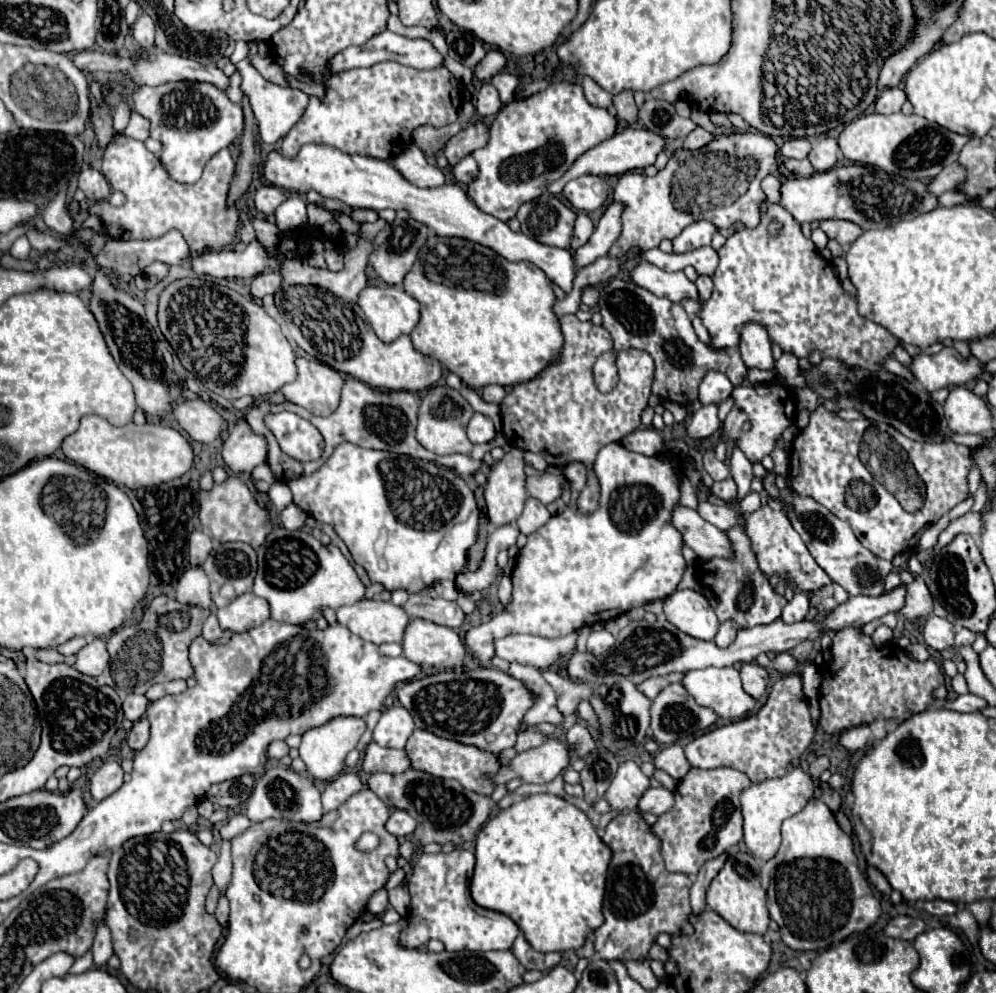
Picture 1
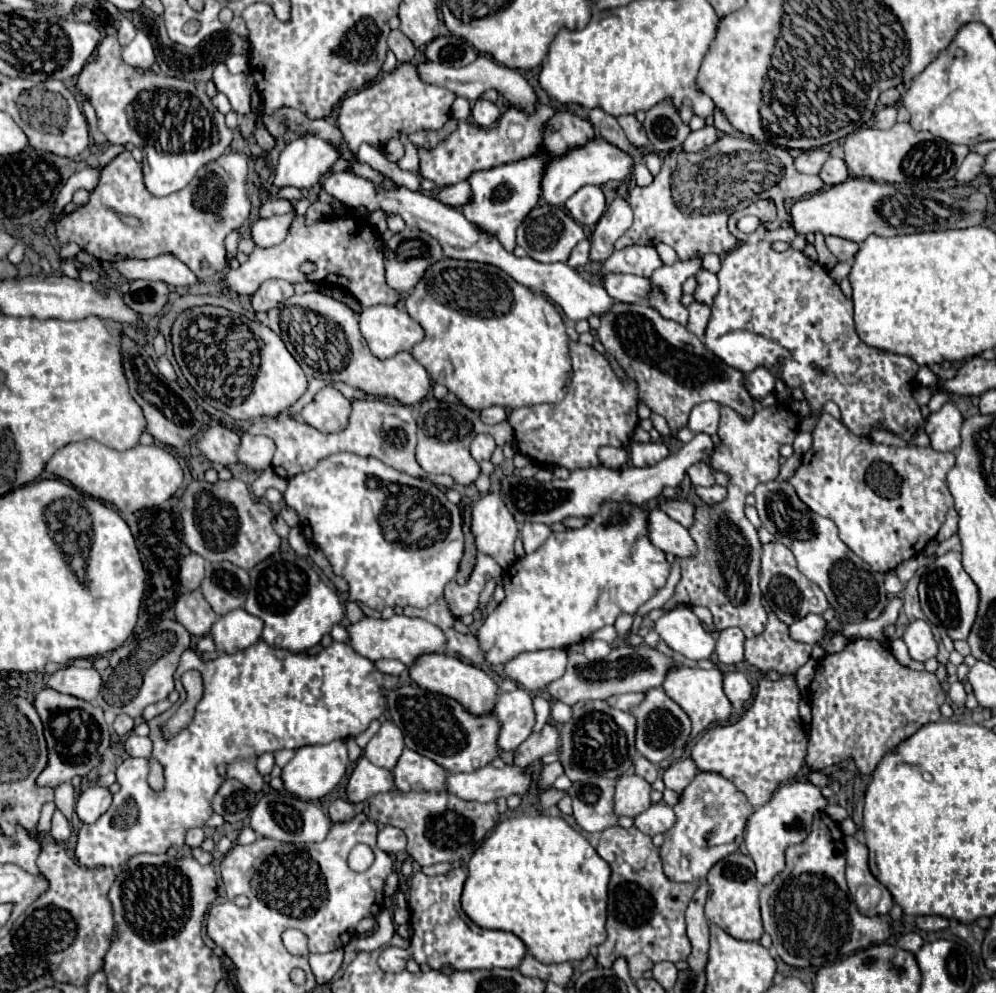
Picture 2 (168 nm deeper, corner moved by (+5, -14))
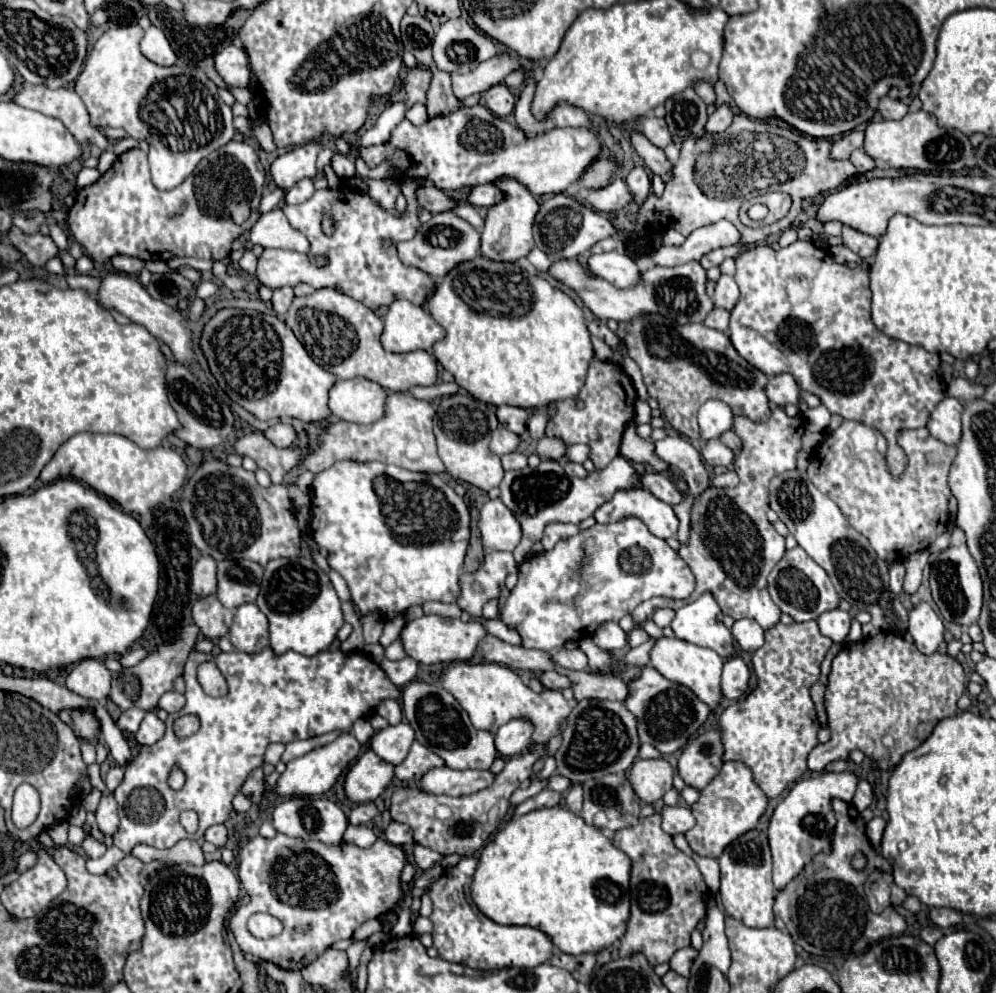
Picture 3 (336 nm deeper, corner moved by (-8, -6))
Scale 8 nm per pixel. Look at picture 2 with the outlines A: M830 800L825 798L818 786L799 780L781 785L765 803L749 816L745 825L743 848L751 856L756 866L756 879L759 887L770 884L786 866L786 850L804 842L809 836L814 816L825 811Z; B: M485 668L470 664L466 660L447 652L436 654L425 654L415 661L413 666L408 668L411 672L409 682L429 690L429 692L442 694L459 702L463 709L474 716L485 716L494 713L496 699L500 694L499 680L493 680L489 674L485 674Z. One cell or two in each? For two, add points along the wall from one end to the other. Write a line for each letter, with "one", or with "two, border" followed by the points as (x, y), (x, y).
A: one
B: one

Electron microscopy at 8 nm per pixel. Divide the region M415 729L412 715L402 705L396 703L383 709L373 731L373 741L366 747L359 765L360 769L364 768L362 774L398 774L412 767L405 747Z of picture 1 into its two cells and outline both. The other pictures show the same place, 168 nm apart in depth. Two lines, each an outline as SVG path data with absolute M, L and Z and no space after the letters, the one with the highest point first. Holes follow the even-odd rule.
M396 703L383 709L373 731L373 741L386 748L405 749L408 738L415 729L410 712Z
M371 741L362 756L359 768L364 768L364 776L373 772L398 774L412 767L406 749L386 748Z

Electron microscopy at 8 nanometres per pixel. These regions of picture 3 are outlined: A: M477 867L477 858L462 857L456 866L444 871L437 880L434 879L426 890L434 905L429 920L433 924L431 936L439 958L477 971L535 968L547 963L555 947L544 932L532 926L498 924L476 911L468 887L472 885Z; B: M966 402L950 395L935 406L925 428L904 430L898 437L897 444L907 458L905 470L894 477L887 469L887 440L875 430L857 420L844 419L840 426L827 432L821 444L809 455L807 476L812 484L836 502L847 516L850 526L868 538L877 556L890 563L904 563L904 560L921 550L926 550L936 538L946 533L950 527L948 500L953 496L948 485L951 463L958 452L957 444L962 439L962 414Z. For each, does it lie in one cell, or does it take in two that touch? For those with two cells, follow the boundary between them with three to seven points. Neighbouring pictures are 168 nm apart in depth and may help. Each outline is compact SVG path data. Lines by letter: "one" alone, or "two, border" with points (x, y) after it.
A: one
B: two, border (925, 428), (940, 441), (956, 445)

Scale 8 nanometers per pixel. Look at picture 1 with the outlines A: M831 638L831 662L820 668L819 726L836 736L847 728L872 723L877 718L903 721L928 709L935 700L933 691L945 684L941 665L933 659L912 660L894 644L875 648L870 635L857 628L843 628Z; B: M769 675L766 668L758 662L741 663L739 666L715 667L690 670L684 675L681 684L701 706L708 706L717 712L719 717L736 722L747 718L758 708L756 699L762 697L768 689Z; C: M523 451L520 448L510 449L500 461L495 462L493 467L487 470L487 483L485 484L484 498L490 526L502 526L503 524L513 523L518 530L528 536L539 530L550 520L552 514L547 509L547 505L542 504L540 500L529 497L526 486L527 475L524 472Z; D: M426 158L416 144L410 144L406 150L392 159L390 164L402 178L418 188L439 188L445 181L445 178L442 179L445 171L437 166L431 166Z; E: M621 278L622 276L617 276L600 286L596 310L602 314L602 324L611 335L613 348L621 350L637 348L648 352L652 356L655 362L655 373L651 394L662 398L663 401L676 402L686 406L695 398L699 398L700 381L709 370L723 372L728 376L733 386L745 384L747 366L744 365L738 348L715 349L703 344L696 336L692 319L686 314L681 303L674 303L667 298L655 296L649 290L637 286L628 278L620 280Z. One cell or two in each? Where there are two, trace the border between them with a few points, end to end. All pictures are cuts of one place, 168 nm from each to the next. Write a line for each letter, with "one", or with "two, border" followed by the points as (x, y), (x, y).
A: one
B: two, border (738, 666), (741, 686), (755, 699)
C: two, border (529, 497), (525, 500), (514, 524)
D: one
E: one

